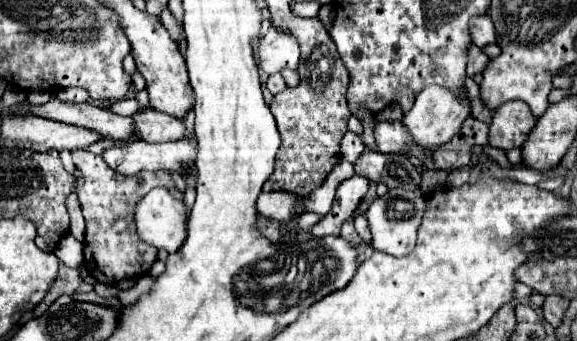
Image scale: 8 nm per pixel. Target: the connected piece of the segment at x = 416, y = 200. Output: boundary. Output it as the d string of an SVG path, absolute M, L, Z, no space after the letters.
M397 187L381 197L375 197L371 201L369 209L365 211L369 229L373 235L373 247L377 251L385 251L395 257L403 257L403 255L411 253L411 249L415 247L415 239L417 239L419 217L423 217L423 205L425 205L425 197L423 197L421 189L407 191L403 187Z

